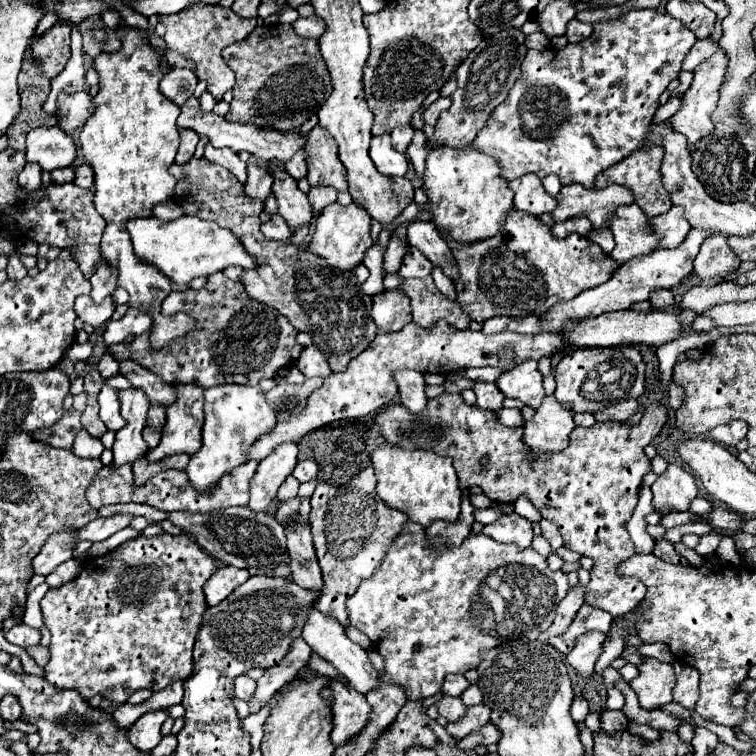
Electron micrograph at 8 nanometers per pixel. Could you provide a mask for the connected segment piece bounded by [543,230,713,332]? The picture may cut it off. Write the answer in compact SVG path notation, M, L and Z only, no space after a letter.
M691 230L689 236L685 238L685 242L679 244L677 248L671 248L671 250L663 248L663 250L651 252L651 256L639 256L639 260L631 260L631 264L619 266L619 270L613 274L613 278L607 280L605 284L601 284L597 288L591 288L591 290L585 290L573 300L553 304L543 314L543 332L559 332L559 328L565 328L567 322L581 322L581 320L587 320L587 318L601 316L605 312L629 310L631 304L649 300L653 290L677 286L685 276L689 276L693 272L693 260L699 252L699 246L703 244L703 240L709 234L713 234L713 232Z

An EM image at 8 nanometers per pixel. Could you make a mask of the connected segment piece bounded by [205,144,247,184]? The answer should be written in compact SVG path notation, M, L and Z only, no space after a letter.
M207 144L205 158L219 164L219 166L223 166L223 168L227 168L229 172L233 172L241 184L247 182L247 164L241 162L239 156L233 150L229 150L229 148L219 150L219 148L213 148L211 144Z

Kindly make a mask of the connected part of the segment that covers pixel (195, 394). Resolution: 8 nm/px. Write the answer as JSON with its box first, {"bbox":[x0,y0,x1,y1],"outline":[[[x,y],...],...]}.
{"bbox":[147,384,203,462],"outline":[[[173,384],[177,400],[167,406],[167,424],[157,448],[147,452],[147,460],[157,462],[171,454],[195,454],[201,448],[203,428],[203,388],[197,384]]]}

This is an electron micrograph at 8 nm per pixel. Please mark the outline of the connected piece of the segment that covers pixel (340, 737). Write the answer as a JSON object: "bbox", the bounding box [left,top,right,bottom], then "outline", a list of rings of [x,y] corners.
{"bbox":[331,678,371,746],"outline":[[[333,678],[331,690],[335,692],[331,740],[335,746],[341,746],[355,734],[359,734],[363,730],[363,724],[369,722],[371,706],[367,704],[363,694],[349,692],[343,678]]]}

